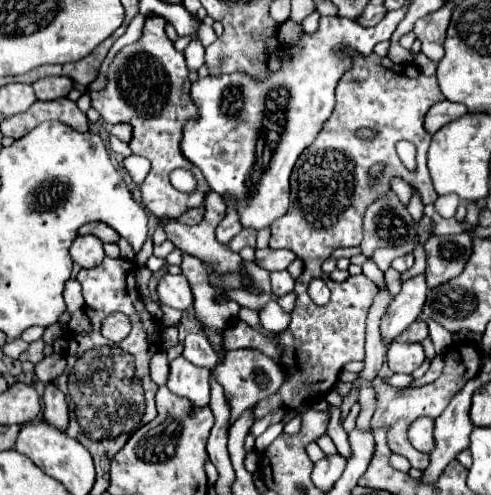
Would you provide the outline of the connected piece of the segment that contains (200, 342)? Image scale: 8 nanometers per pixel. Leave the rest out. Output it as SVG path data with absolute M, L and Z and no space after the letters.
M204 332L186 336L186 340L184 340L184 358L190 360L196 366L204 366L204 368L210 368L210 370L218 364L218 356L212 350Z

